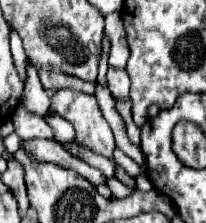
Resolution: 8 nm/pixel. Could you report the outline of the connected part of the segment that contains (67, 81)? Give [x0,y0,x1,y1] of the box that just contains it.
[40,70,96,96]

